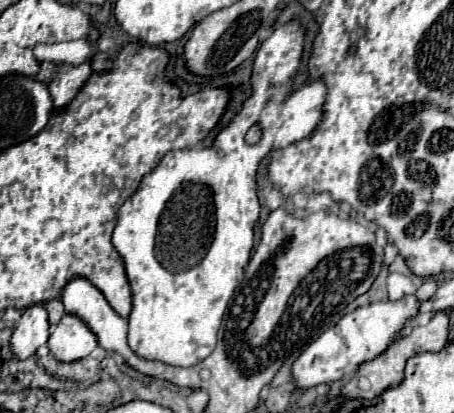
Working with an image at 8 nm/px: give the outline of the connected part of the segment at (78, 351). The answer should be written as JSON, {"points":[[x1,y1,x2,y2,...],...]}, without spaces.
{"points":[[65,313,49,337,51,355,59,361,77,361,97,347,95,333,77,315]]}

